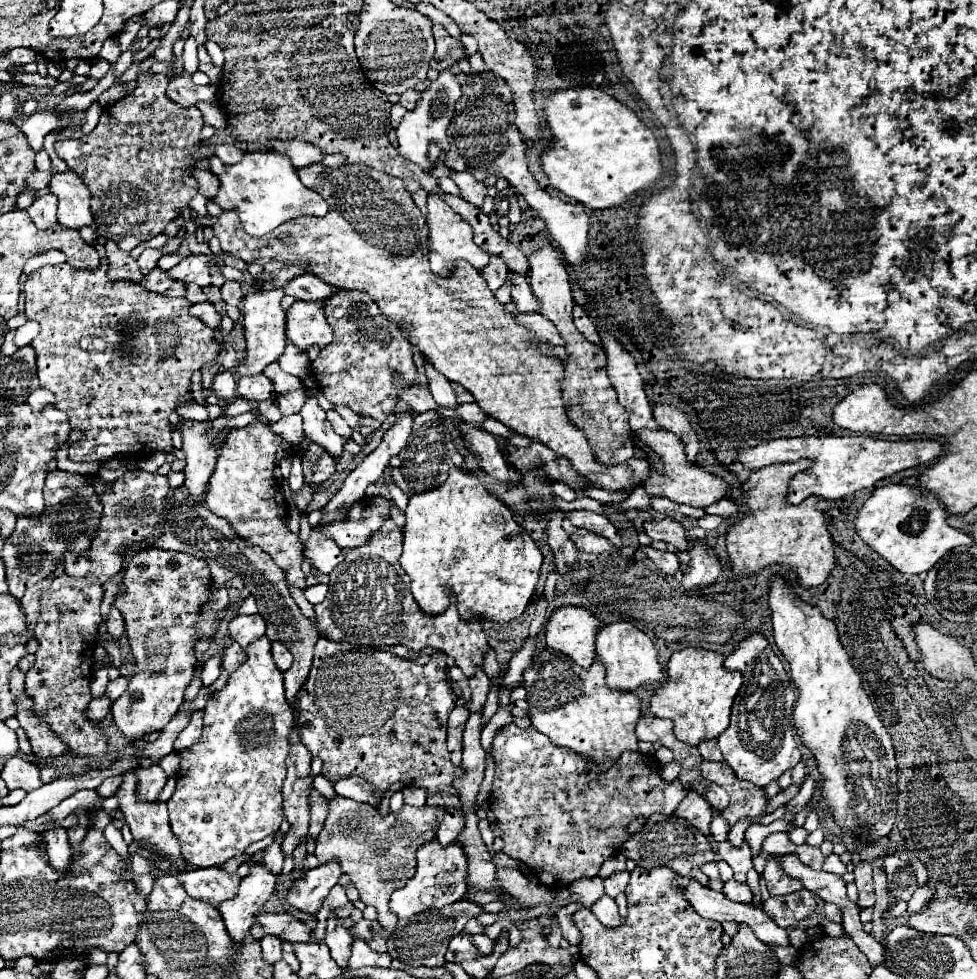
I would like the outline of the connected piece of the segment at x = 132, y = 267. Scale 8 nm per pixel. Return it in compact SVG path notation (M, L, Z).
M107 241L105 249L107 249L107 261L109 261L107 275L111 279L123 279L123 281L141 283L143 276L137 261L129 253L121 251L113 241Z

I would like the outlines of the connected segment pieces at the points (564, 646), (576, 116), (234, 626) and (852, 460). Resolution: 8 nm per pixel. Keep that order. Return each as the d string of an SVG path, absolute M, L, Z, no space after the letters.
M559 607L547 621L545 639L547 647L569 655L579 667L587 669L595 661L595 635L599 621L583 607Z
M567 89L553 93L545 103L553 143L541 163L553 187L591 209L623 205L633 193L651 187L663 177L659 143L649 127L623 103L601 89Z
M255 613L255 615L237 615L229 623L229 635L241 647L247 647L255 639L259 639L259 637L265 635L265 621L263 621L263 617L259 613Z
M847 435L847 437L793 437L793 439L775 439L765 441L749 451L739 455L739 461L749 469L761 469L771 463L793 463L797 459L813 459L815 463L795 475L789 483L789 501L799 503L809 495L819 495L823 499L841 499L855 491L873 487L877 481L891 477L897 471L931 463L943 453L943 445L935 439L901 439L901 441L883 441L877 437L865 435Z

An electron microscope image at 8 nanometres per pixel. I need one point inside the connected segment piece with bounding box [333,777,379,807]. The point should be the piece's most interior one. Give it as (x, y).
(353, 787)

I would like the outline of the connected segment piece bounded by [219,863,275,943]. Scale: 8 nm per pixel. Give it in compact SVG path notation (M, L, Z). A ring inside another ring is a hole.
M265 863L249 865L249 873L241 879L237 899L221 903L219 913L225 921L225 927L233 941L243 941L251 929L253 917L275 891L275 875L267 869Z

